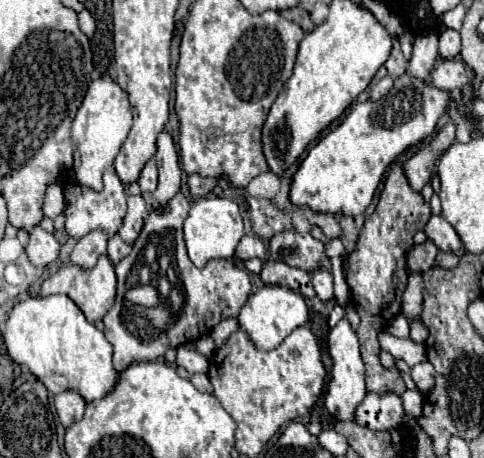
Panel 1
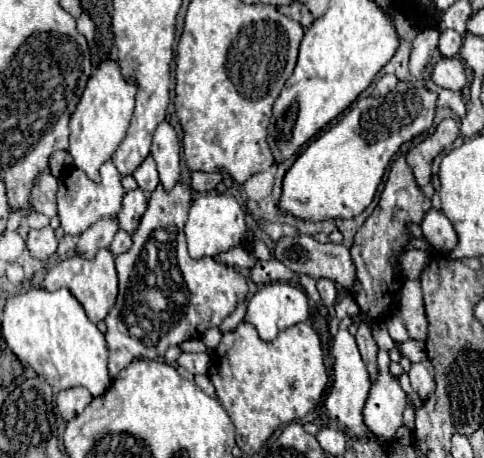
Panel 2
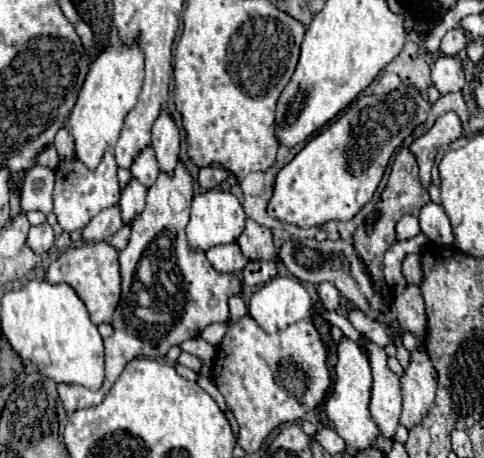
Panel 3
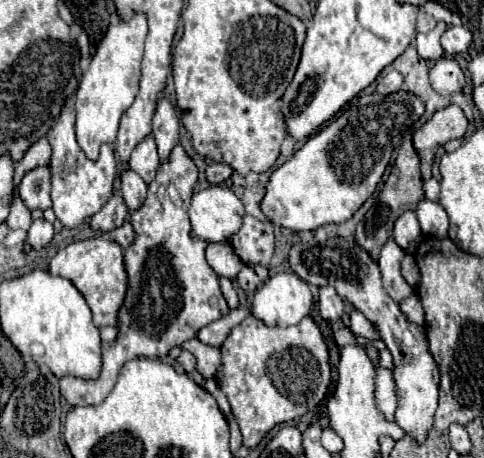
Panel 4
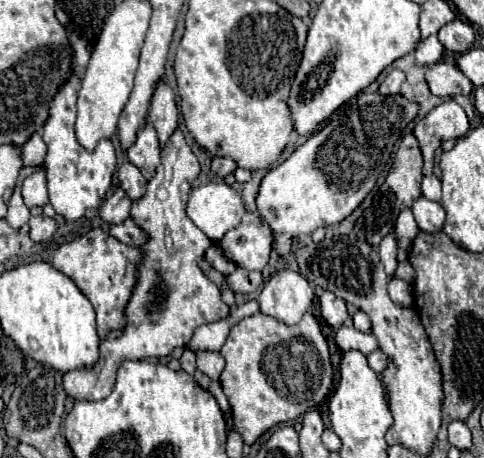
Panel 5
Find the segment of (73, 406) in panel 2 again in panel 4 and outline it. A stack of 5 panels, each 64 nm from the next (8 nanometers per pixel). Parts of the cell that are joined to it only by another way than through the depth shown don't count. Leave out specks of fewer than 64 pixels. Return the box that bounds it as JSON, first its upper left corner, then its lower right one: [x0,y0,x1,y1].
[60,144,230,406]

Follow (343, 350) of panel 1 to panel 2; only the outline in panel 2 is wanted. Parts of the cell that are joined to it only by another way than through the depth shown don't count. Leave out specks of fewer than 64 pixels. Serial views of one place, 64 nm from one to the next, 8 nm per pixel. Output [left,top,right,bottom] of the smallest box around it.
[324,318,370,436]

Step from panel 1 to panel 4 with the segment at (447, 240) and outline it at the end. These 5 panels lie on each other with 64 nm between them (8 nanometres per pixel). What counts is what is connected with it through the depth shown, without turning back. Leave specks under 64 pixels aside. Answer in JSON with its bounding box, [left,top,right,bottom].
[416,200,448,238]

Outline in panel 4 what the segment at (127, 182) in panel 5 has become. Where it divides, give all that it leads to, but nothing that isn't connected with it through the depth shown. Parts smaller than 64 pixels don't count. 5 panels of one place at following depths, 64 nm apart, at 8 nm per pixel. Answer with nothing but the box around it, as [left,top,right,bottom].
[122,170,148,212]

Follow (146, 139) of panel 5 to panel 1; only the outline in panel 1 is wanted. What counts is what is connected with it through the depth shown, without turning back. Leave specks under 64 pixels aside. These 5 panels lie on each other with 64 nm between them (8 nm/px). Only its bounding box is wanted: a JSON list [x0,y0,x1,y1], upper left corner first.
[138,162,158,194]

